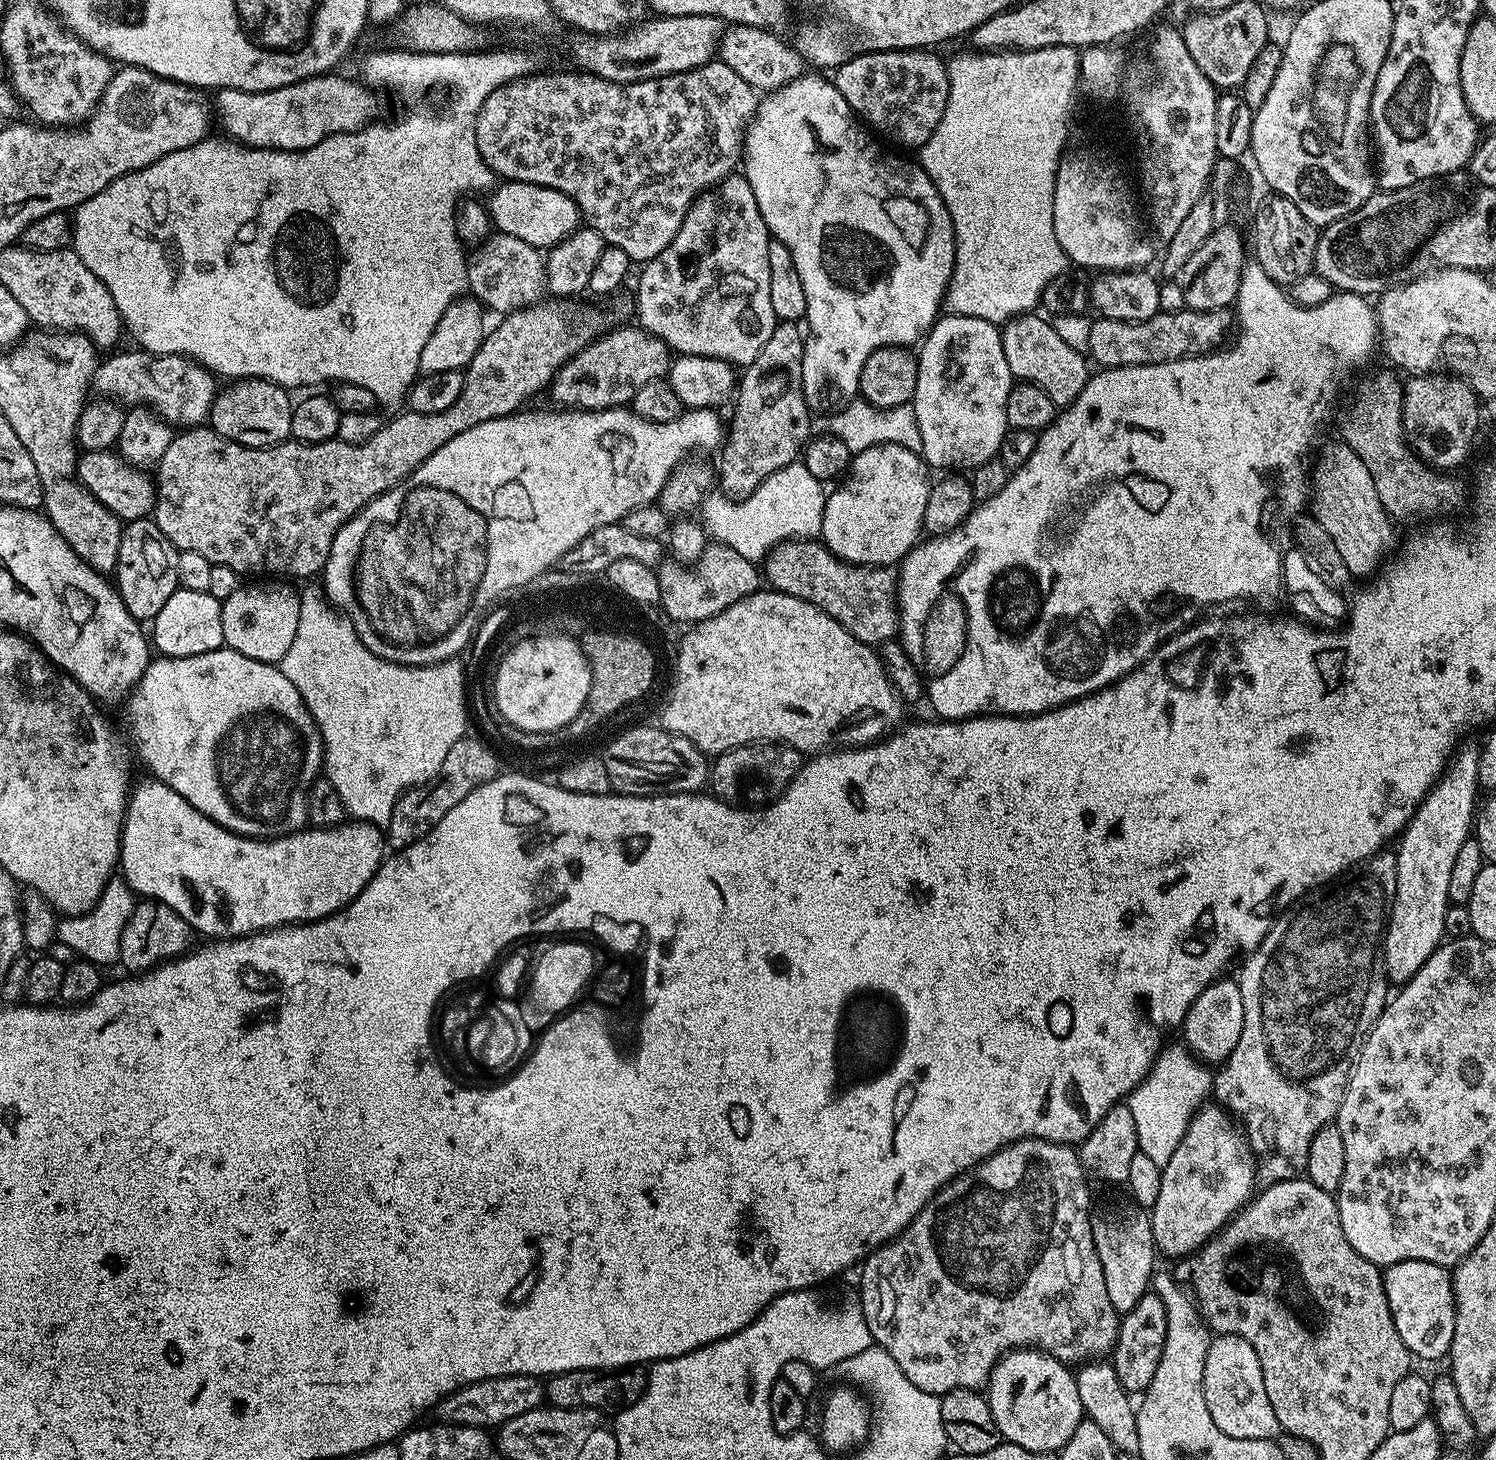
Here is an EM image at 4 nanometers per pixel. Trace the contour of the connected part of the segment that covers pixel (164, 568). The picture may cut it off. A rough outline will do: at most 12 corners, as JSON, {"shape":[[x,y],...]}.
{"shape":[[155,520],[123,525],[114,584],[150,622],[178,587],[178,549]]}

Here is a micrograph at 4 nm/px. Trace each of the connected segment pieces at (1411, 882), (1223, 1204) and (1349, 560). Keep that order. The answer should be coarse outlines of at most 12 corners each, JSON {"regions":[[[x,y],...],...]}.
{"regions":[[[1480,753],[1453,755],[1395,849],[1384,970],[1402,986],[1445,939]],[[1205,1103],[1161,1168],[1154,1242],[1191,1257],[1253,1195],[1258,1165]],[[1326,445],[1310,512],[1353,578],[1397,543],[1366,462]]]}

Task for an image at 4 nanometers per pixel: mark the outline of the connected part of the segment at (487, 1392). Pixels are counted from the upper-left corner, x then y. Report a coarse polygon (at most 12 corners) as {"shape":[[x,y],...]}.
{"shape":[[541,1377],[479,1380],[436,1405],[442,1424],[496,1430],[541,1407]]}

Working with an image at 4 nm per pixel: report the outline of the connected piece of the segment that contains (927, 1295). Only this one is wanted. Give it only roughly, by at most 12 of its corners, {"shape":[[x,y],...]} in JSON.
{"shape":[[1073,1145],[955,1176],[859,1269],[918,1390],[1017,1348],[1107,1357],[1120,1316]]}

